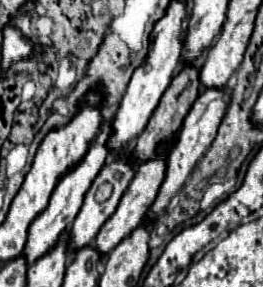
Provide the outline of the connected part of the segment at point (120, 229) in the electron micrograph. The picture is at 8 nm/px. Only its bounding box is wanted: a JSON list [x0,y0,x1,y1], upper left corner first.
[94,157,166,257]

